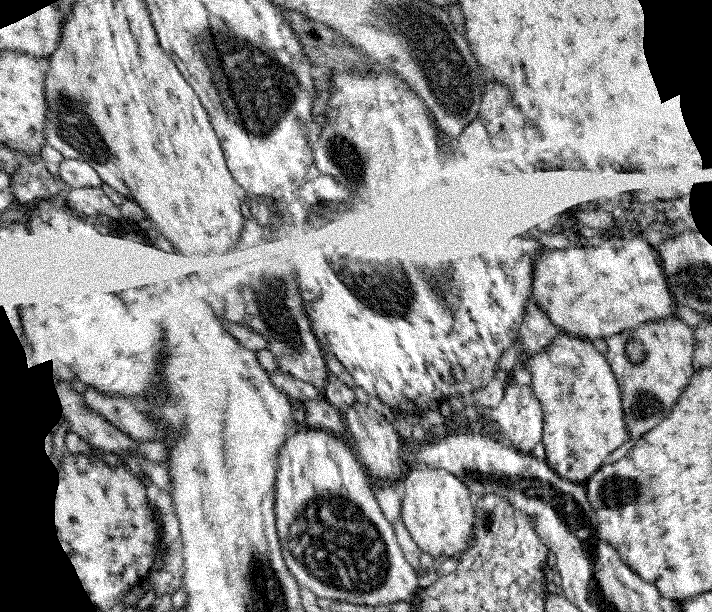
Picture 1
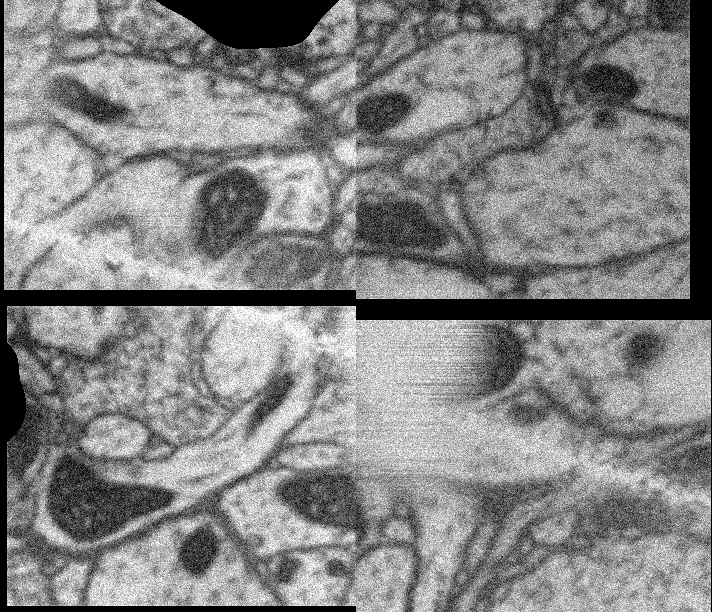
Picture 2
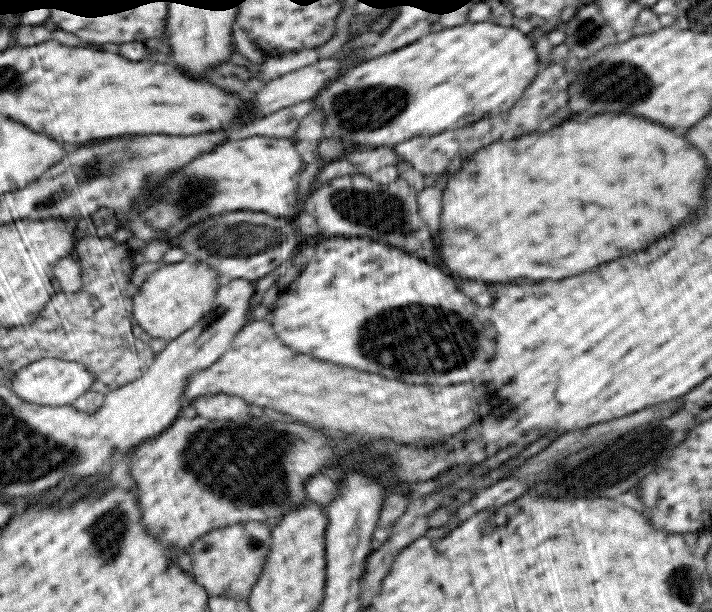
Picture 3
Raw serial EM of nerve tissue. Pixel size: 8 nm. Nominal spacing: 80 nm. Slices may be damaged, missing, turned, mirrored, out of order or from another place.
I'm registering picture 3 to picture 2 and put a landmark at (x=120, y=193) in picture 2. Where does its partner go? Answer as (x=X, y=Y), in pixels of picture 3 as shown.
(x=75, y=180)

